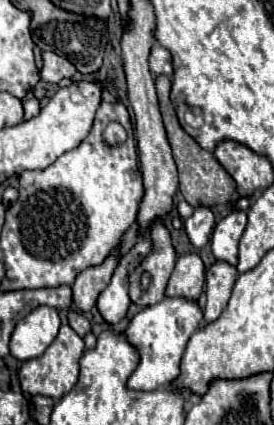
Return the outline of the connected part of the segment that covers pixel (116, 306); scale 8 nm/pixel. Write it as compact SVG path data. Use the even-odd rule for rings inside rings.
M138 239L138 243L126 253L122 255L112 281L108 283L108 287L98 295L96 307L100 311L100 315L104 317L104 321L108 321L110 325L116 325L120 319L124 319L128 305L130 305L130 297L128 297L128 275L134 271L134 267L138 265L138 261L142 257L146 257L146 253L150 251L150 241L146 239Z

